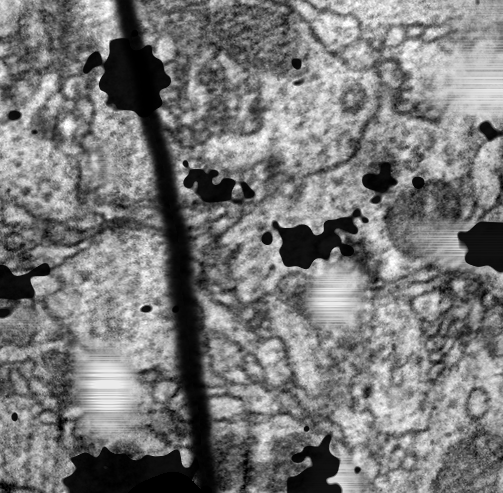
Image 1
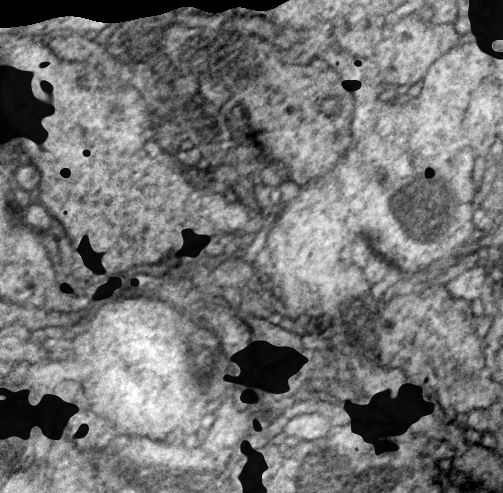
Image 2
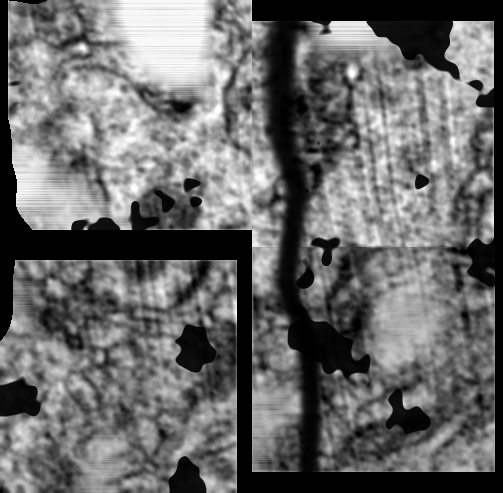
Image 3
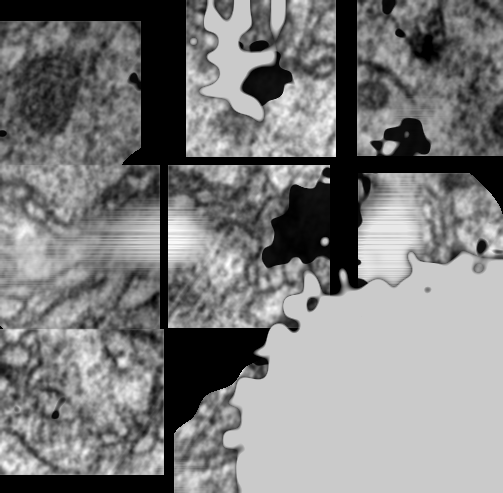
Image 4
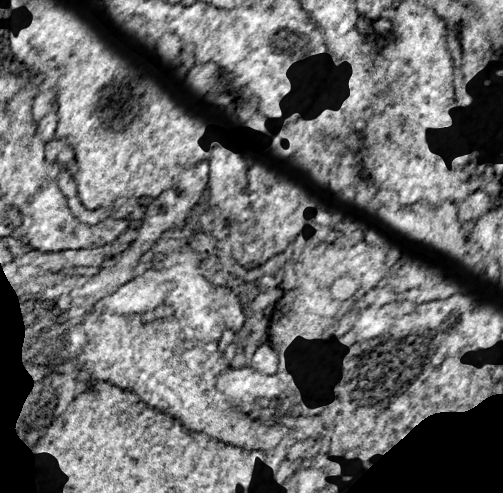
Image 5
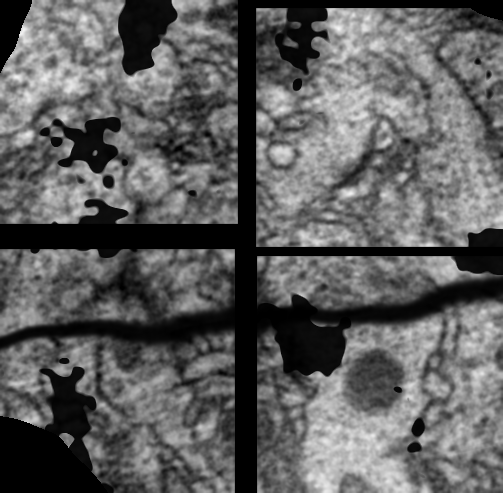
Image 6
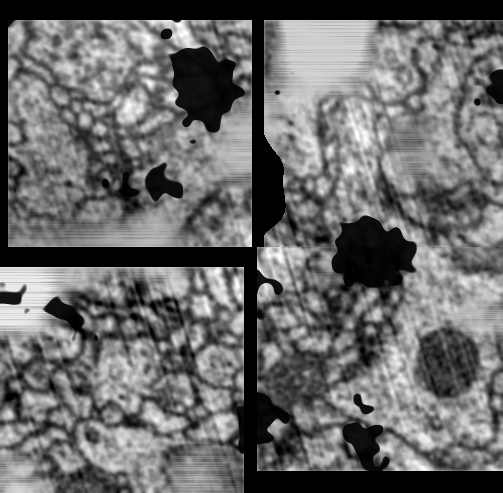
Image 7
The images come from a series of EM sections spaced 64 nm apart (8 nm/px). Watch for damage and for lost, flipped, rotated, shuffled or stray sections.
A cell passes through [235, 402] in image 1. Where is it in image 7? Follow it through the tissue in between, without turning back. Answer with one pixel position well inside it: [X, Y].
[220, 428]

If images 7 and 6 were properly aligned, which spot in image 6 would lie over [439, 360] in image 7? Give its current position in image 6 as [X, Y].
[365, 381]

